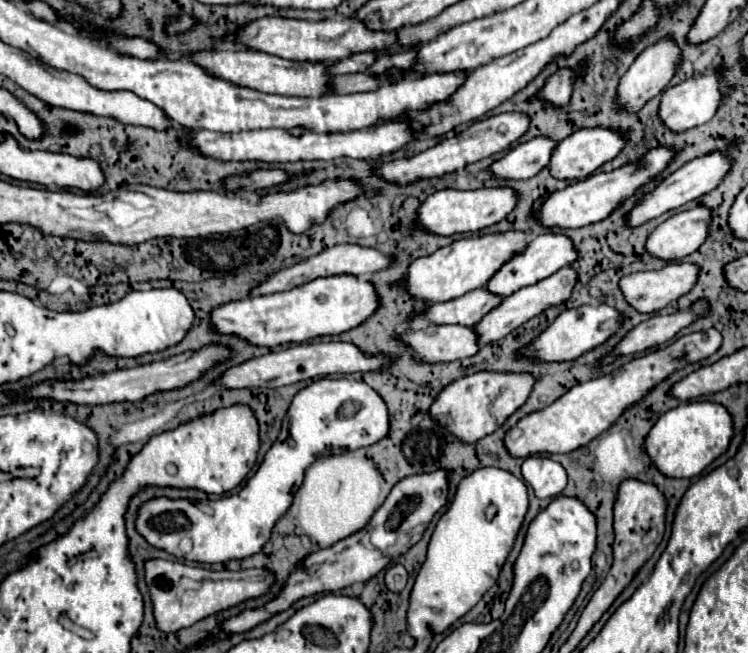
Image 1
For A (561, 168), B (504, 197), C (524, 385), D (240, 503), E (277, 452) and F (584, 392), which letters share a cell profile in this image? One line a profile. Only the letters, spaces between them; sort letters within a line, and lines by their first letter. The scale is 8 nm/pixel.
A
B
C
D E
F

